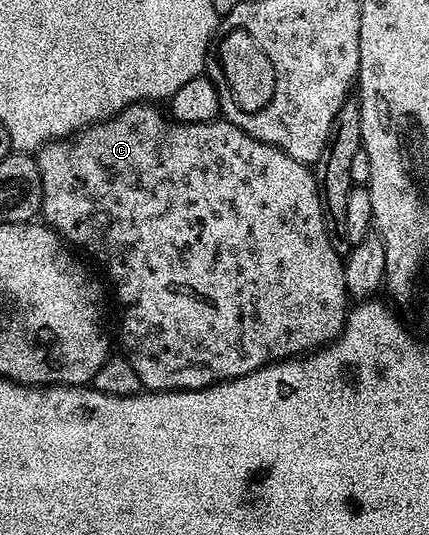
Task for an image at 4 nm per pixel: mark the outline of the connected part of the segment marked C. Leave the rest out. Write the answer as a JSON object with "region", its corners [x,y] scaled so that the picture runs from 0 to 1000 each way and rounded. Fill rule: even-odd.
{"region":[[[354,189],[315,193],[175,252],[107,269],[79,290],[98,331],[93,402],[100,415],[140,437],[152,454],[170,464],[189,462],[252,505],[252,521],[280,572],[284,662],[303,675],[312,697],[322,697],[329,725],[338,733],[469,731],[473,723],[580,701],[655,671],[688,671],[779,639],[811,596],[816,553],[802,523],[802,484],[779,465],[755,419],[755,393],[730,314],[639,271],[583,256],[583,249],[520,219],[492,230],[415,230],[364,200],[371,198]]]}

